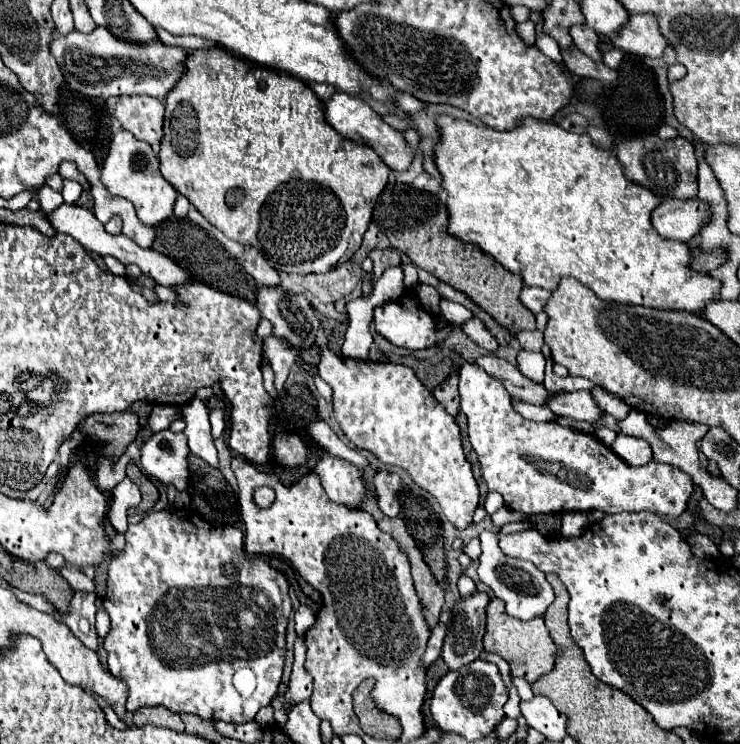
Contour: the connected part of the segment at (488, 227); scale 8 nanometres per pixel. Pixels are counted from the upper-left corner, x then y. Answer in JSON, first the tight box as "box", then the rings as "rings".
{"box":[435,115,721,315],"rings":[[[447,115],[437,117],[437,123],[441,127],[441,141],[435,147],[435,157],[437,157],[437,169],[443,175],[443,187],[449,193],[447,209],[449,209],[449,231],[451,231],[451,235],[463,239],[465,243],[473,243],[473,245],[481,247],[485,253],[495,257],[495,261],[499,261],[505,269],[509,269],[511,273],[519,273],[523,277],[525,285],[555,291],[563,277],[573,277],[573,279],[581,281],[583,285],[587,285],[589,289],[593,289],[595,295],[603,301],[643,305],[643,307],[663,309],[663,311],[685,311],[685,313],[695,313],[695,315],[701,315],[705,311],[707,303],[719,301],[721,281],[709,277],[707,273],[691,269],[693,251],[689,249],[689,245],[679,243],[679,241],[671,241],[671,239],[663,239],[653,229],[651,215],[653,215],[655,207],[659,207],[661,199],[655,193],[651,193],[647,187],[629,181],[625,171],[623,171],[621,161],[611,151],[597,147],[589,139],[589,135],[577,135],[577,133],[565,131],[563,127],[559,127],[555,123],[541,123],[537,119],[523,119],[521,127],[517,127],[513,131],[505,131],[505,133],[489,129],[489,127],[477,127],[469,121],[457,121],[457,119],[447,117]]]}

